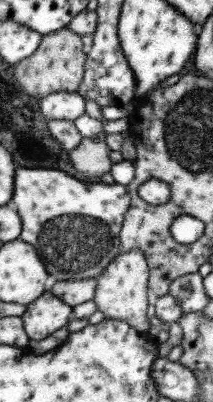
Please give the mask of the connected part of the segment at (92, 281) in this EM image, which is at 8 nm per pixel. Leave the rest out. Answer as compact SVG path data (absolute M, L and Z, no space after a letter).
M101 273L95 275L93 278L85 278L83 280L70 280L49 282L48 291L61 299L65 305L73 308L75 305L92 300L94 295L94 287L99 281Z

